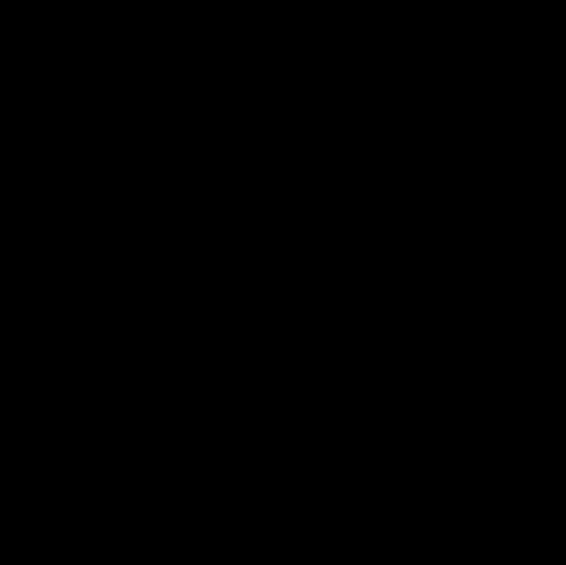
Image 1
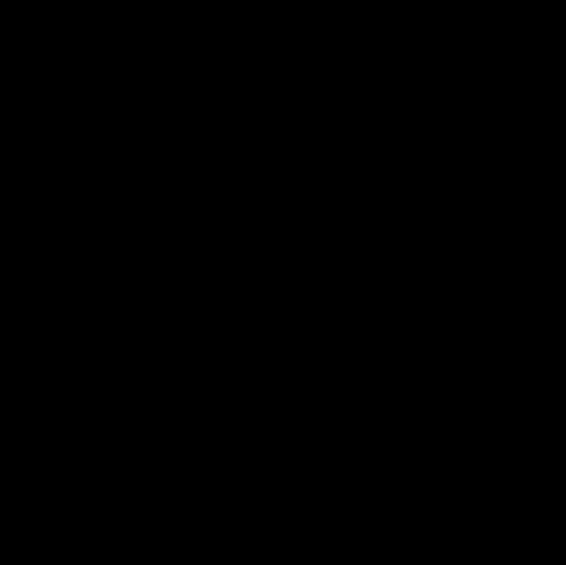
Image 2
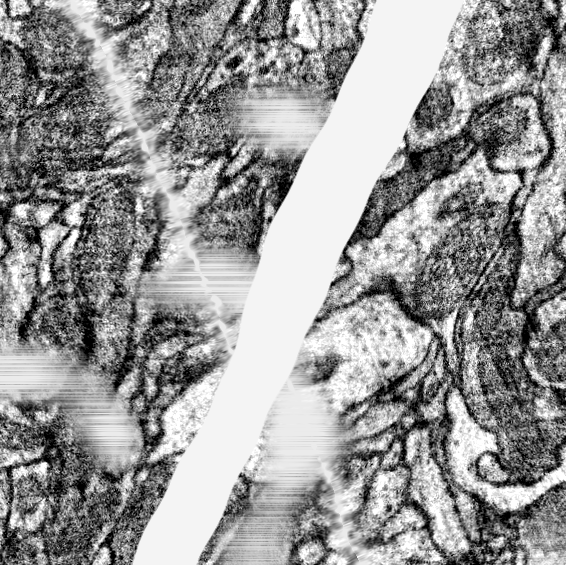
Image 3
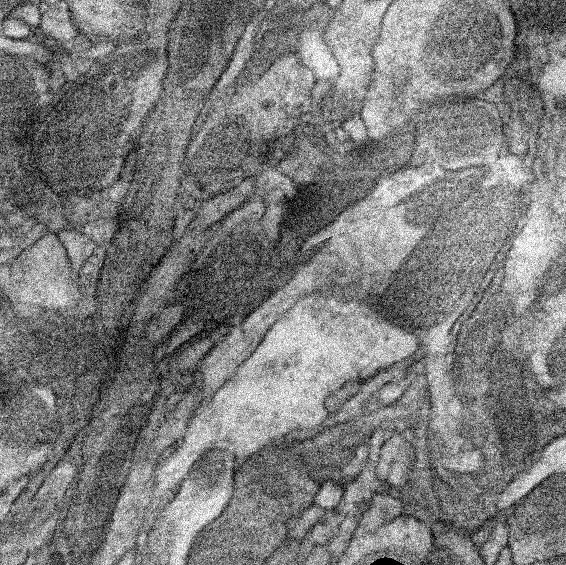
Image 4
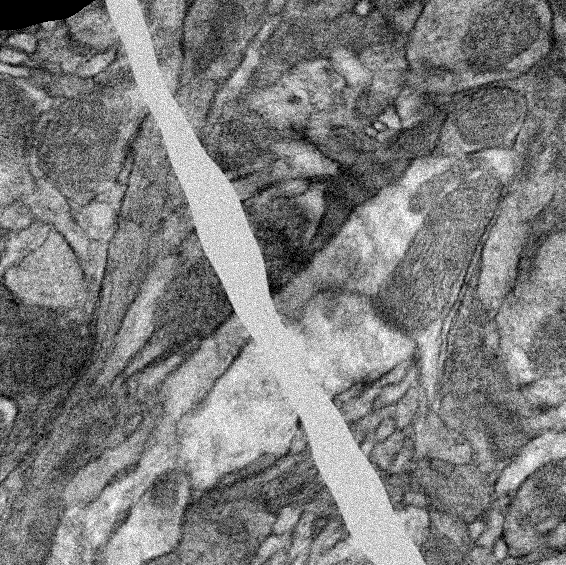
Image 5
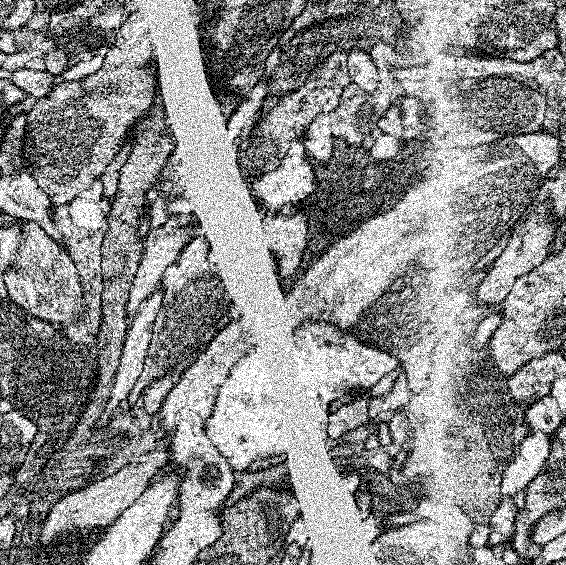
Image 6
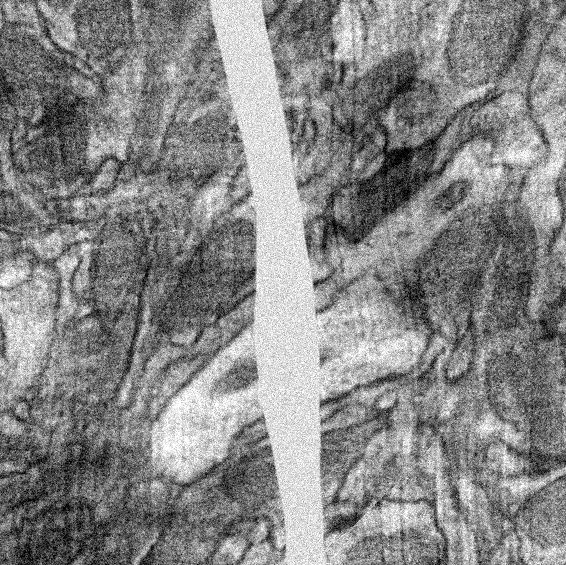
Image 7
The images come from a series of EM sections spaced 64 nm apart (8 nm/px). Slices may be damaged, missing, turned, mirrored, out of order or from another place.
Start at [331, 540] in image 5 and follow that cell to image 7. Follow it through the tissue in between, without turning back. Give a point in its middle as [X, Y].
[408, 487]

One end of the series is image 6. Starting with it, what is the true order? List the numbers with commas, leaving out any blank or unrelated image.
6, 5, 4, 3, 7

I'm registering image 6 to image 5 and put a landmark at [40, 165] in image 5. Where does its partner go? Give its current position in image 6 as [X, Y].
[15, 161]

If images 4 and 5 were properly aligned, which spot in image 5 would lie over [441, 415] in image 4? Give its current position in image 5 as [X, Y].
[437, 411]

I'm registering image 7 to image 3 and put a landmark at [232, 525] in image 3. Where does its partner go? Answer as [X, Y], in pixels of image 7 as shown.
[153, 530]

